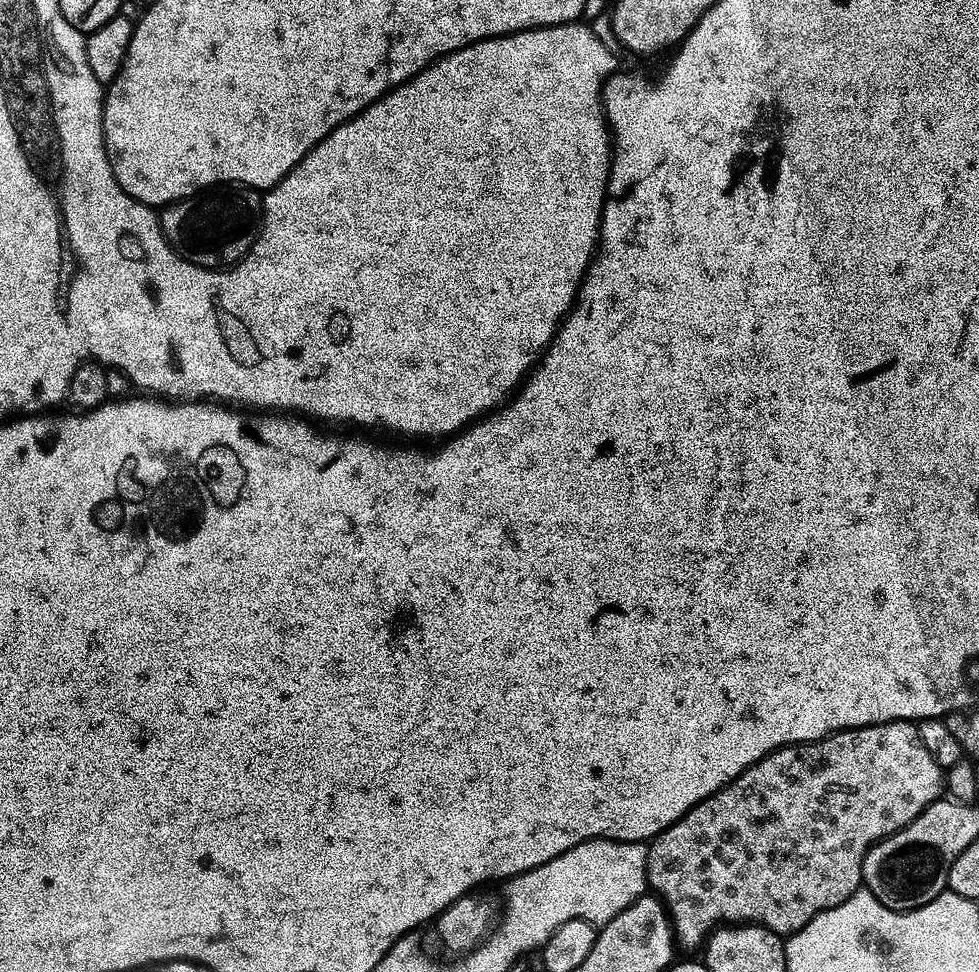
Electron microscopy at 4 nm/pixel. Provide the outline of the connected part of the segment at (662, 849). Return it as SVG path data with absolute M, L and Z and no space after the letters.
M899 720L893 724L879 724L873 728L855 728L849 732L835 732L817 744L796 744L793 748L779 748L762 762L746 770L732 784L727 784L718 794L703 800L697 808L691 808L674 827L651 841L648 849L648 886L659 896L667 908L676 933L676 943L688 952L703 949L710 937L721 926L758 924L769 928L777 937L791 938L806 925L814 922L818 914L842 906L848 899L861 891L864 884L864 863L867 854L877 843L898 834L921 816L929 806L935 804L946 792L945 769L930 758L930 750L922 746L919 727L915 723Z

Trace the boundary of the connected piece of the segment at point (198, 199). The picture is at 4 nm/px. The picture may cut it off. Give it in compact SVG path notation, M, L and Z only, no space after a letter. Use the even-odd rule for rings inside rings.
M232 186L216 194L216 200L207 200L207 195L200 194L171 205L163 213L162 227L169 244L185 260L200 268L229 269L246 259L254 246L260 232L264 201L257 189L243 186Z

